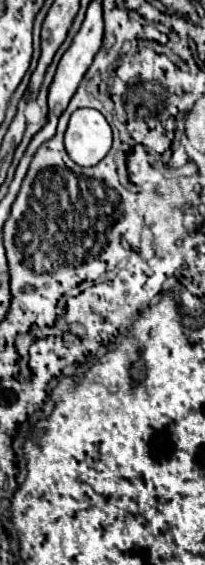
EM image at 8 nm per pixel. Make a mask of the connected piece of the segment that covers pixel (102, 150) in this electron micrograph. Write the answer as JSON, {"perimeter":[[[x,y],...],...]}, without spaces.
{"perimeter":[[[93,108],[75,110],[65,132],[65,148],[79,166],[99,164],[111,150],[111,126],[105,116]]]}

